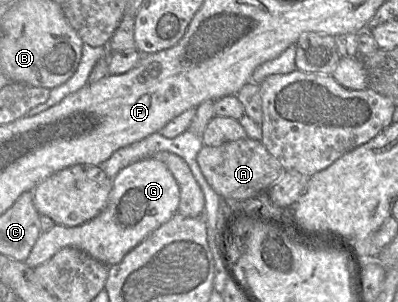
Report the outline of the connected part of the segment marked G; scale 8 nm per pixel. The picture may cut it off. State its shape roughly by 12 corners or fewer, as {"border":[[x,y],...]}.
{"border":[[146,158],[112,180],[106,208],[42,232],[25,263],[74,247],[107,266],[178,211],[168,167]]}

